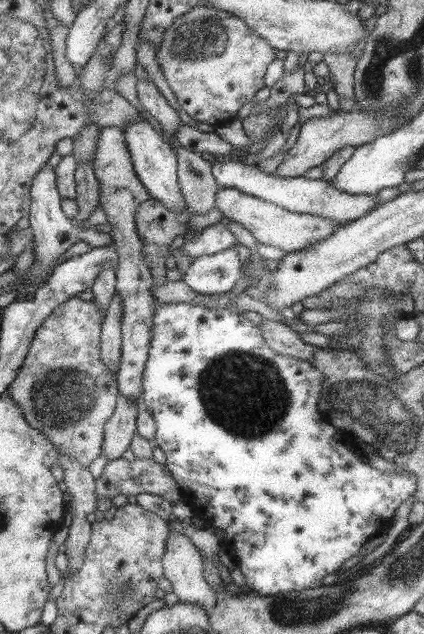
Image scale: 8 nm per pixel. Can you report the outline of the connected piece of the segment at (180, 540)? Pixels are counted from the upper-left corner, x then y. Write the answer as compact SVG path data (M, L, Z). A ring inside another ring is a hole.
M171 530L164 552L164 577L184 604L198 604L206 613L218 604L215 591L204 580L203 557L188 536Z

